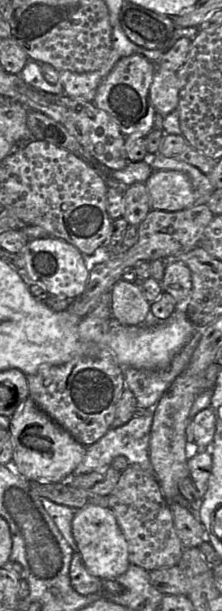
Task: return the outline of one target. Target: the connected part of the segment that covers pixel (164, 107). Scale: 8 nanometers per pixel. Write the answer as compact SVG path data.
M156 69L150 86L150 99L156 112L163 115L176 110L179 103L177 73L166 69Z

